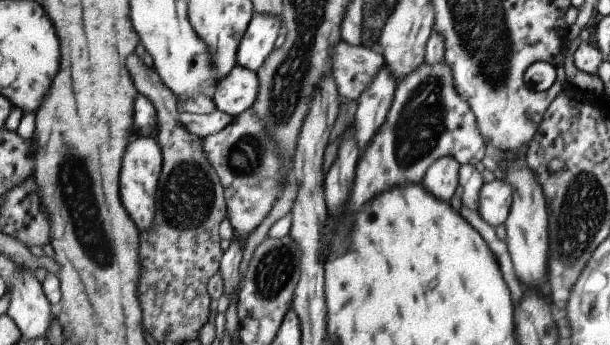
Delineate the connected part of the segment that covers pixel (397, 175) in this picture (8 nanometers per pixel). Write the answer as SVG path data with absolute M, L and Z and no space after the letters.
M443 61L432 65L423 62L398 82L383 124L361 152L349 194L349 210L357 212L365 198L395 186L395 182L419 182L436 158L452 156L460 166L474 166L483 158L485 145L469 105L454 89L449 66Z

